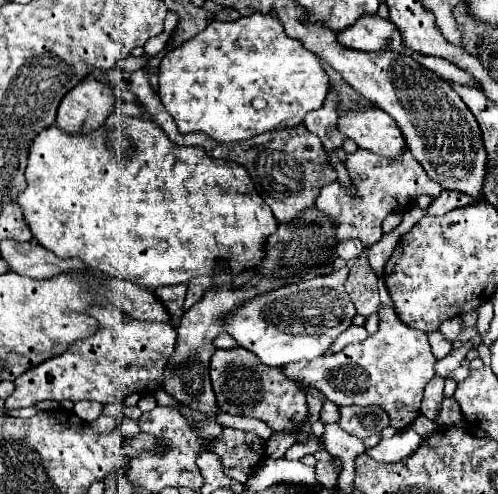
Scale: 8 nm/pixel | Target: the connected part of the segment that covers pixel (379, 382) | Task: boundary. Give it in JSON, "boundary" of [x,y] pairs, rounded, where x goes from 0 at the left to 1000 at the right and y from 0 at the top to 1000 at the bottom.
{"boundary":[[[783,619],[759,623],[759,672],[731,692],[699,696],[691,709],[643,729],[606,729],[602,737],[570,741],[578,765],[618,769],[663,814],[679,822],[763,822],[783,842],[783,862],[795,870],[819,866],[843,838],[843,814],[855,777],[867,769],[876,725],[863,713],[859,680],[843,668],[811,660]]]}

